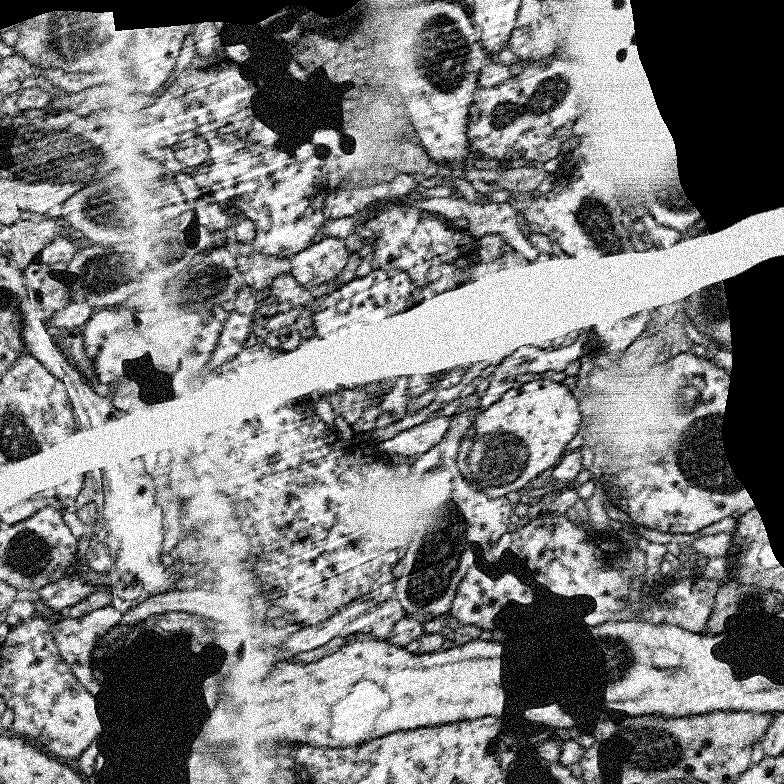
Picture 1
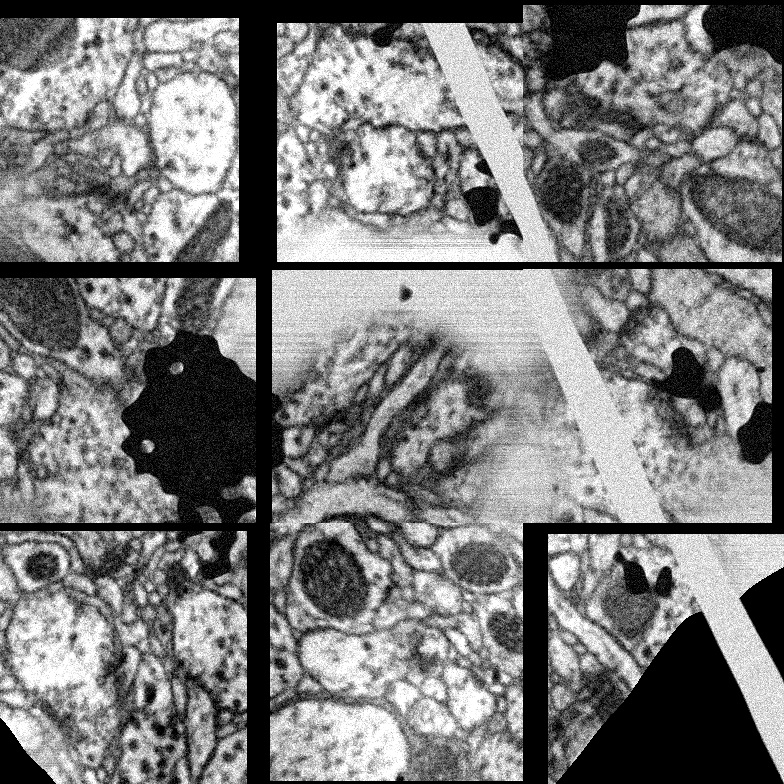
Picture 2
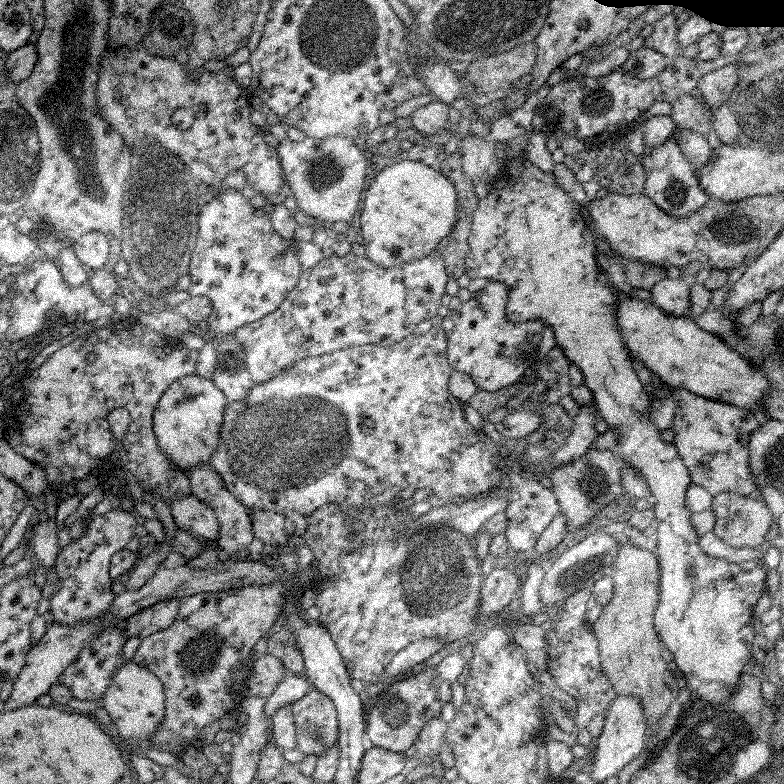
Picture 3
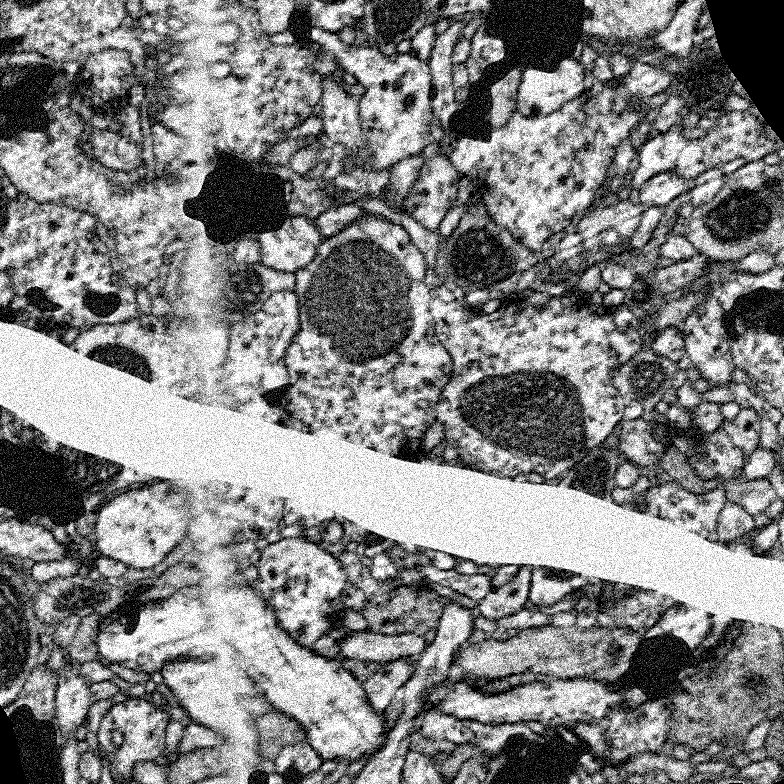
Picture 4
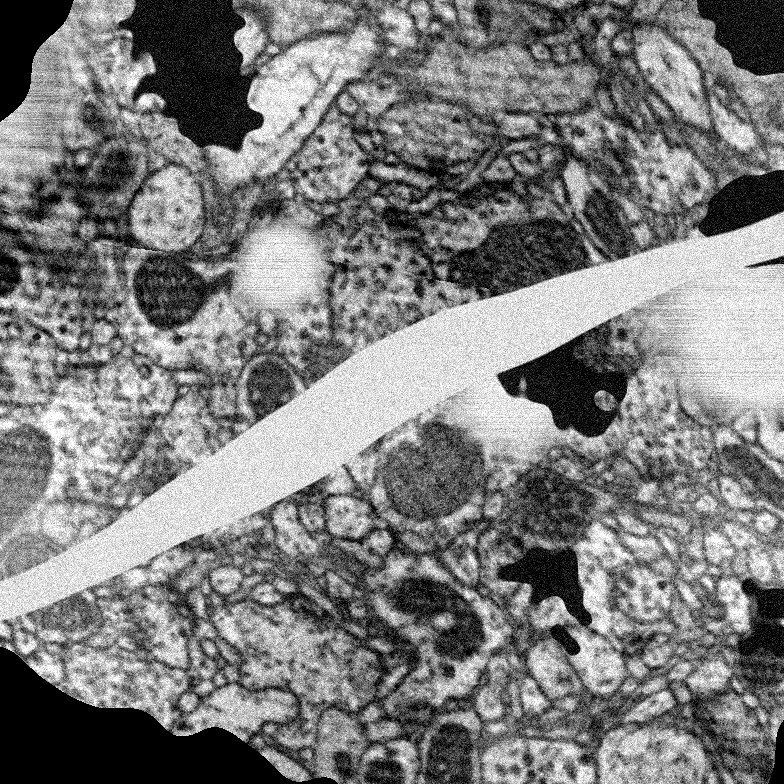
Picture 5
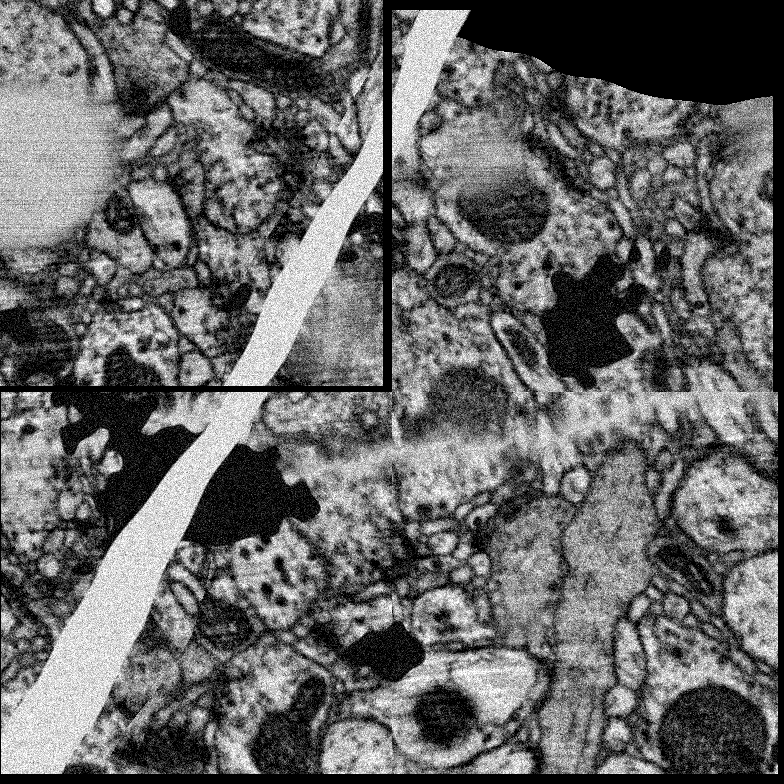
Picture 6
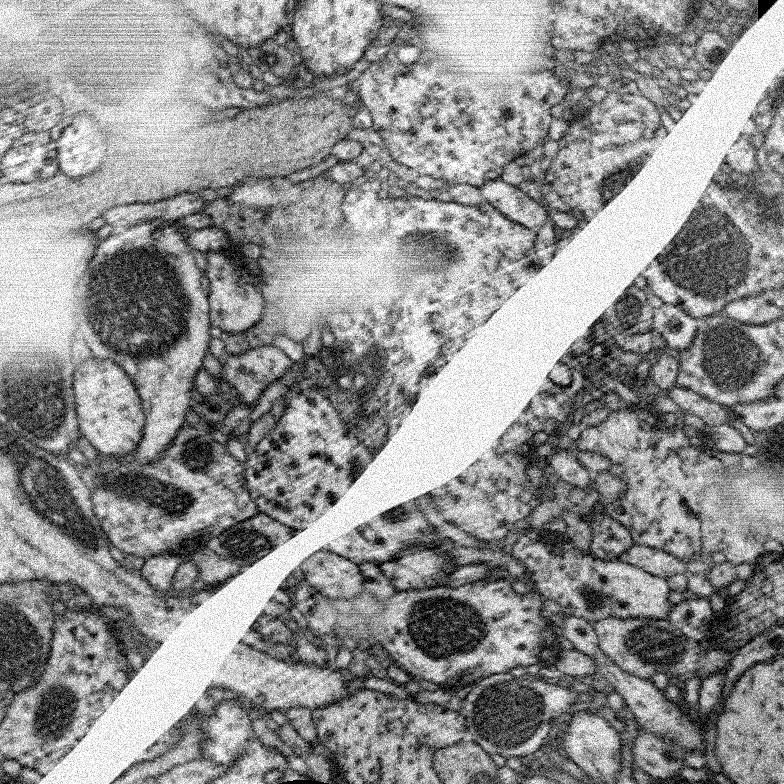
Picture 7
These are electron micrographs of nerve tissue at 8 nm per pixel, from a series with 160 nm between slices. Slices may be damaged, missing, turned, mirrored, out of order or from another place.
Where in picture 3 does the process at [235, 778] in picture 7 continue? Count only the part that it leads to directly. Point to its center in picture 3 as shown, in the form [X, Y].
[11, 247]

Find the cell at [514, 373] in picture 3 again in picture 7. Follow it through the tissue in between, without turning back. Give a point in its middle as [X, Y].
[236, 300]

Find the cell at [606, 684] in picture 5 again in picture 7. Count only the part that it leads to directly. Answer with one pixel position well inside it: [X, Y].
[592, 589]

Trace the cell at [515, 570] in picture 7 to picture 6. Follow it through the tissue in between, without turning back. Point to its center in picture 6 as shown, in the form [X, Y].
[278, 574]

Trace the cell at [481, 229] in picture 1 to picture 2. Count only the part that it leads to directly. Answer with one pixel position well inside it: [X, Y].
[162, 35]

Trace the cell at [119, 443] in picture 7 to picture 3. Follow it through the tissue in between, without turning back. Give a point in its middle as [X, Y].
[408, 206]

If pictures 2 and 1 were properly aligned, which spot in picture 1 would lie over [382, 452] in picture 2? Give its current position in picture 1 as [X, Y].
[191, 554]

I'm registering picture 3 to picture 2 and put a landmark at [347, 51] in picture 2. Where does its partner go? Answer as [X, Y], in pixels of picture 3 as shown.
[546, 229]

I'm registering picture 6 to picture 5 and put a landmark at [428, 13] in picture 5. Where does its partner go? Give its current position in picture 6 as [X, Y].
[645, 602]

